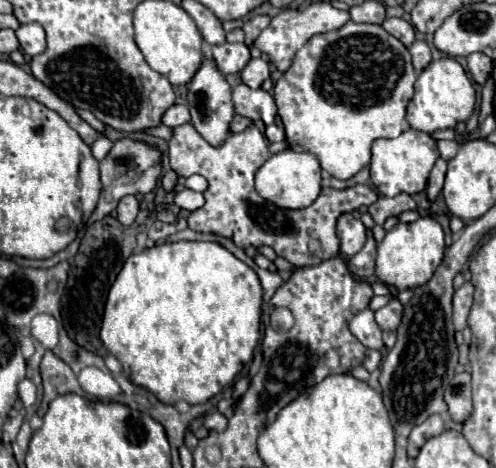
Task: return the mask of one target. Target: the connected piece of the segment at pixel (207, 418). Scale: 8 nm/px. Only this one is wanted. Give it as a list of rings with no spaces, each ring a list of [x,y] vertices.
[[[214,411],[214,413],[204,415],[204,421],[202,421],[202,423],[204,423],[204,427],[210,429],[210,431],[224,431],[226,425],[228,425],[228,419],[226,419],[222,413]]]

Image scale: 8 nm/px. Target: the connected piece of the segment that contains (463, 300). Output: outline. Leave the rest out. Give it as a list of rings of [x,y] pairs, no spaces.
[[[466,281],[460,289],[454,291],[454,329],[462,331],[466,327],[466,319],[472,307],[472,295],[474,295],[474,285]]]

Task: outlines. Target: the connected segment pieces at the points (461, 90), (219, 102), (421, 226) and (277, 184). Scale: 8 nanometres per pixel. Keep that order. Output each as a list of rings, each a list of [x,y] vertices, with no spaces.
[[[442,57],[438,61],[432,61],[422,71],[422,75],[416,79],[414,89],[416,89],[416,93],[414,93],[412,101],[408,103],[406,119],[418,131],[434,133],[438,129],[448,129],[448,127],[454,129],[458,123],[468,121],[470,115],[474,113],[474,105],[476,105],[474,85],[472,85],[470,77],[466,75],[464,67],[452,57]]]
[[[206,57],[202,59],[200,69],[188,83],[188,107],[190,107],[192,125],[196,127],[196,131],[200,131],[200,135],[204,135],[204,139],[208,139],[208,143],[212,143],[212,145],[224,143],[224,139],[228,135],[228,123],[232,121],[232,115],[234,115],[232,89],[228,85],[226,77],[214,65],[214,61],[210,61]]]
[[[420,217],[414,223],[398,223],[392,231],[386,233],[384,241],[378,243],[376,277],[388,287],[396,287],[398,291],[414,289],[424,285],[434,275],[442,257],[444,257],[444,231],[434,219]]]
[[[292,149],[280,151],[272,155],[258,171],[256,171],[256,191],[270,203],[282,209],[300,209],[314,203],[320,195],[320,163],[312,153],[296,153]]]

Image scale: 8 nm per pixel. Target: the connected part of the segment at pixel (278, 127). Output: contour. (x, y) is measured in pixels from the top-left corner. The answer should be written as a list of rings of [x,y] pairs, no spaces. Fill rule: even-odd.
[[[276,121],[276,123],[268,125],[268,127],[266,127],[266,137],[268,137],[270,143],[274,143],[274,141],[284,141],[284,127],[282,127],[282,123]]]

